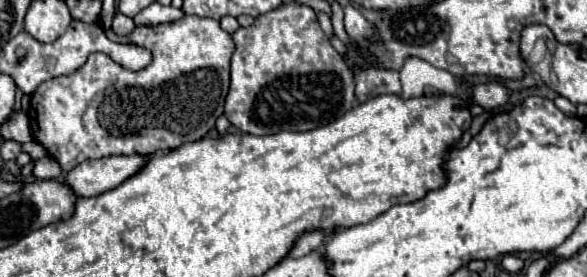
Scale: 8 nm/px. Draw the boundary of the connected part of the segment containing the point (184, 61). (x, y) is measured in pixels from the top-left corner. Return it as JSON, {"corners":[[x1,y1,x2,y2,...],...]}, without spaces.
{"corners":[[184,16,176,22,170,22,170,24,156,24,156,26,136,26,132,34,128,36,118,36,112,28,106,30,106,36,112,40,112,42,118,42,118,44,136,44,136,46,142,46,146,50,152,52,152,62,142,68,142,70,128,70,120,64,116,64,110,56,102,54,102,52,94,52,88,56,88,60,84,62,84,66,80,66,78,70,74,70,72,74,66,74,66,76,58,76,58,78,50,78,46,82,42,82,32,98,30,98,30,110,28,110,28,116,30,116,30,128,32,128,32,138,34,142,42,144,44,150,48,152,50,158,54,158,62,170,70,172,74,166,78,166,80,162,84,160,90,160,90,158,106,158,106,156,134,156,134,154,140,154,140,156,152,156,154,152,158,150,174,150,178,148,182,142,196,142,200,138,204,138,210,130,214,130,216,126,216,120,224,114,224,98,228,94,228,88,230,88,230,60,232,60,232,54,234,54,234,40,228,32,224,32,220,28,220,22,214,20,214,18,200,18,200,16]]}

